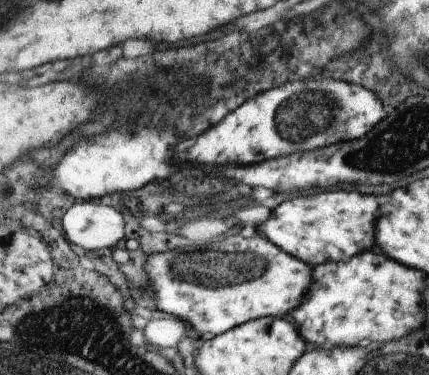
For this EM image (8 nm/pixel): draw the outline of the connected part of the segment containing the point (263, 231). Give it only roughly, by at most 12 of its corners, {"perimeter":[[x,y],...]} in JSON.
{"perimeter":[[375,196],[281,203],[257,233],[311,266],[375,244]]}

